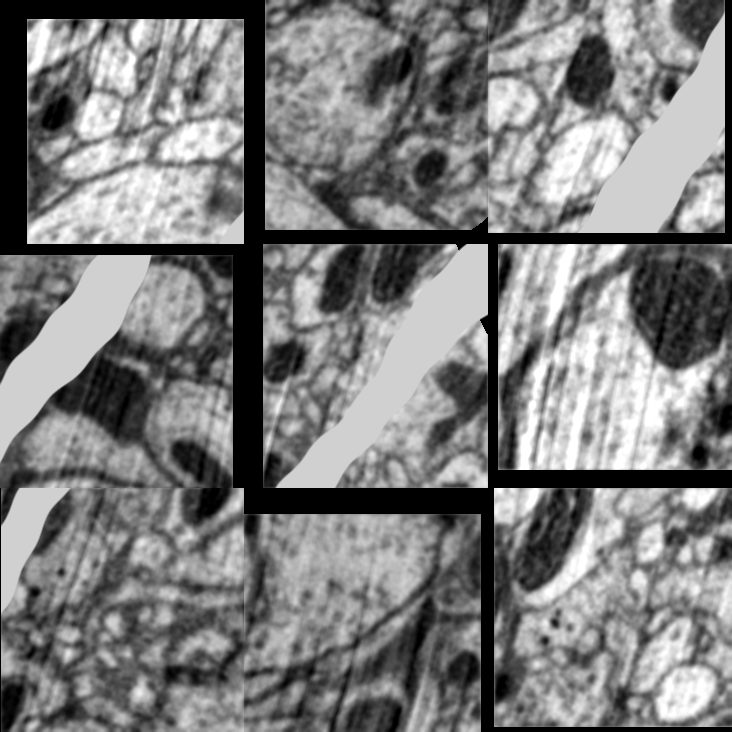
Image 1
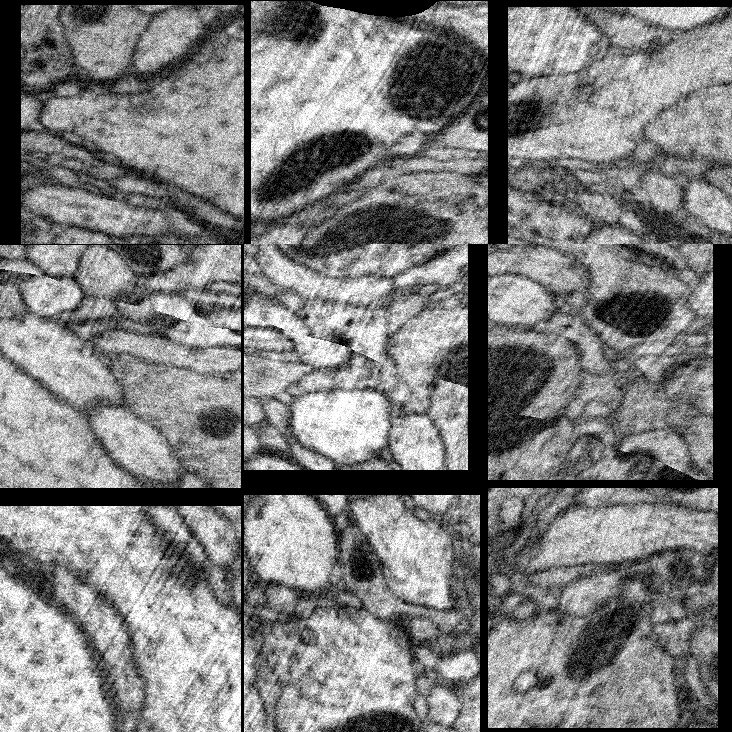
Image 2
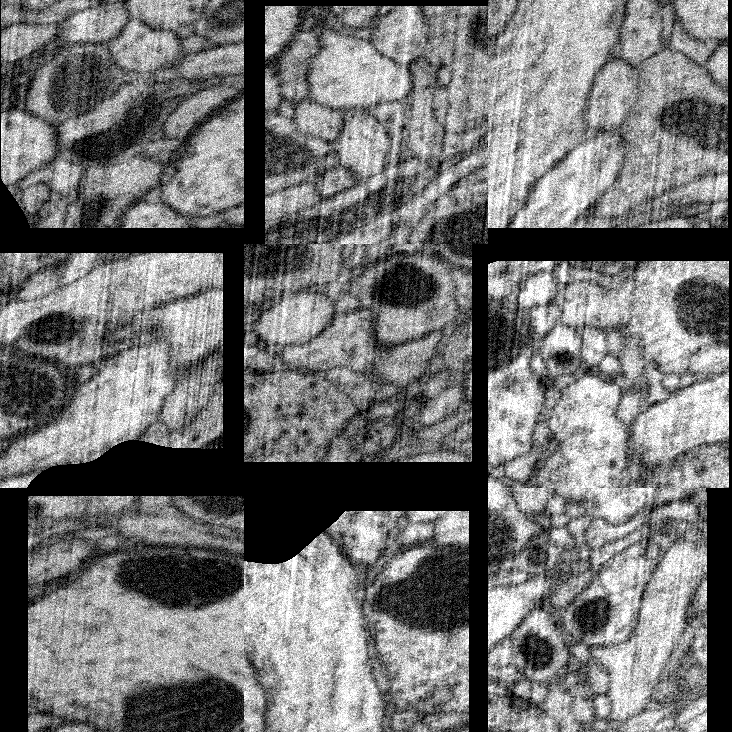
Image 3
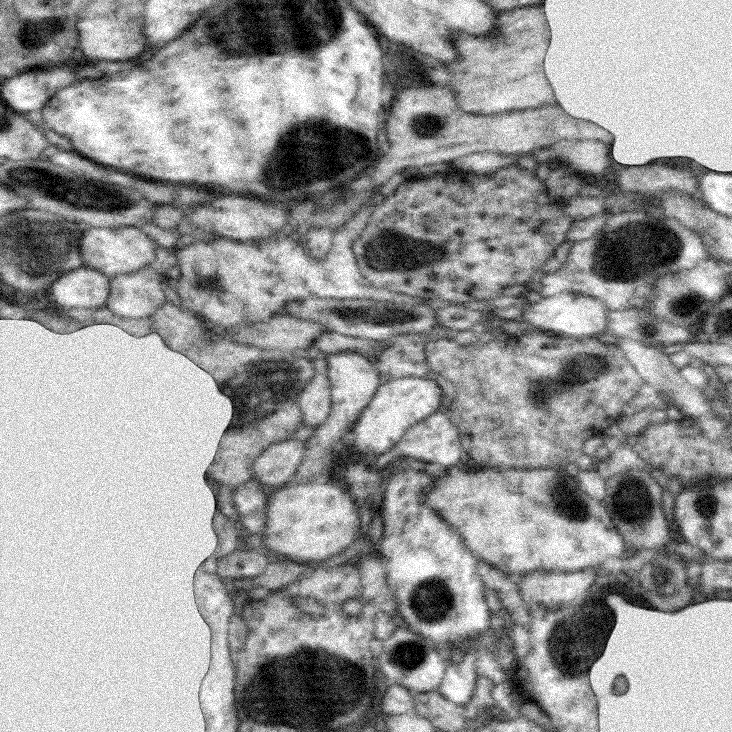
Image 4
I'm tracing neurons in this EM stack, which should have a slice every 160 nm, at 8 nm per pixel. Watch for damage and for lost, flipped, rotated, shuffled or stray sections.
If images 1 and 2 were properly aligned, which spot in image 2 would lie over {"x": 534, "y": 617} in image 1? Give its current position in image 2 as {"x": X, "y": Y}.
{"x": 482, "y": 148}

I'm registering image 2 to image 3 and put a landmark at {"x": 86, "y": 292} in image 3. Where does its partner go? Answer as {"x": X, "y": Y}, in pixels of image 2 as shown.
{"x": 526, "y": 142}

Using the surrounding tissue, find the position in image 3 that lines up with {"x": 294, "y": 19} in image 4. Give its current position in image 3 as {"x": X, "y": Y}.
{"x": 187, "y": 703}

